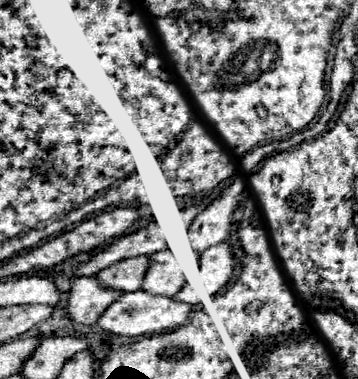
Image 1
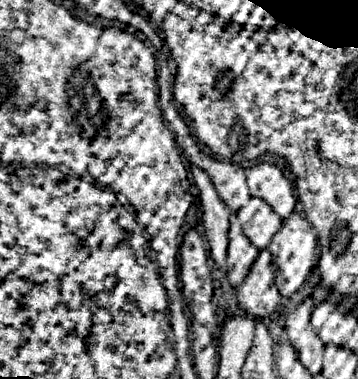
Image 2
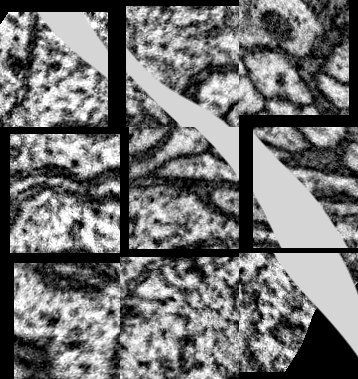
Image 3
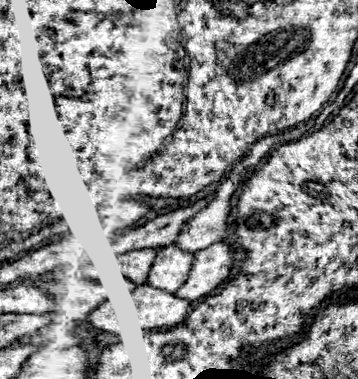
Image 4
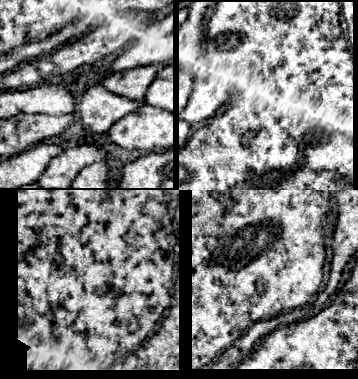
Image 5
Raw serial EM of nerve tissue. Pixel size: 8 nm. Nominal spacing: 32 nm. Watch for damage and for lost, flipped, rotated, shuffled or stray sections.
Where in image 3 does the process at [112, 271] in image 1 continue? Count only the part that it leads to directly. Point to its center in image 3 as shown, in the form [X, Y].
[282, 134]

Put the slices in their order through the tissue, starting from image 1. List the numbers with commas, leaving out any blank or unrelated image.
1, 4, 5, 2, 3

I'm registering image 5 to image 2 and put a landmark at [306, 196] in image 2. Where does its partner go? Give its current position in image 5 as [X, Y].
[211, 130]

